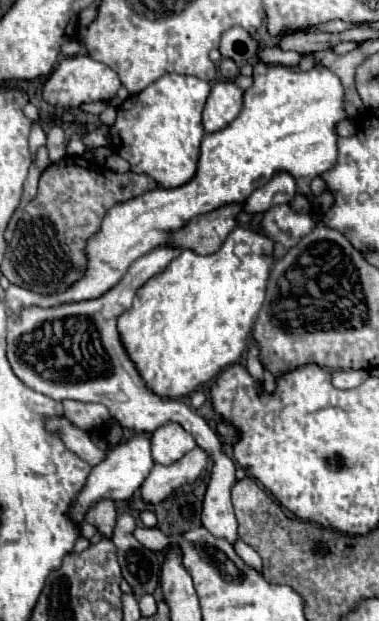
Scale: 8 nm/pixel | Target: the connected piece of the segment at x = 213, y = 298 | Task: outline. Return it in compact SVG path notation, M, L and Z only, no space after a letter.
M249 228L233 230L225 244L207 256L199 256L193 250L183 250L163 274L151 278L143 288L137 290L133 308L119 316L121 340L129 352L129 358L137 364L143 380L155 394L165 398L181 398L197 390L197 386L215 378L223 368L235 364L247 348L249 332L257 320L257 314L265 300L265 290L273 264L275 240L263 232Z

